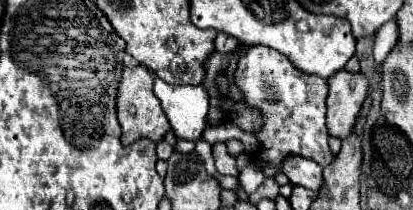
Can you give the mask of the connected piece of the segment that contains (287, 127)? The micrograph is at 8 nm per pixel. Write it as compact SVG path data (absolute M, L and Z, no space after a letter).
M248 46L238 60L238 68L232 76L234 84L242 92L242 102L248 108L260 110L262 126L254 136L260 142L256 160L262 166L280 168L288 156L302 156L318 162L322 168L336 158L328 146L326 130L326 96L328 84L316 74L308 74L296 68L284 54L268 46Z

